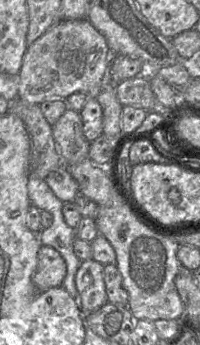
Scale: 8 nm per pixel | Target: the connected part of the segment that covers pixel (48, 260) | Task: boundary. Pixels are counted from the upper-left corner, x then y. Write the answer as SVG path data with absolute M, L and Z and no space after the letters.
M39 246L32 275L32 283L37 292L62 287L66 271L66 263L57 250L50 246Z

